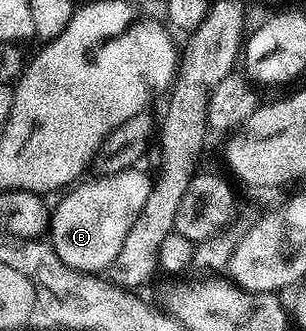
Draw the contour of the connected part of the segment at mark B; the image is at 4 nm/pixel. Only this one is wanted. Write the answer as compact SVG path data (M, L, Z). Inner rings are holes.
M134 167L124 173L100 176L99 181L86 180L62 196L66 197L57 209L55 205L49 218L47 237L63 264L76 273L90 275L108 270L115 255L119 255L119 247L123 247L123 239L127 239L127 231L131 231L131 223L145 212L151 177L139 170Z

